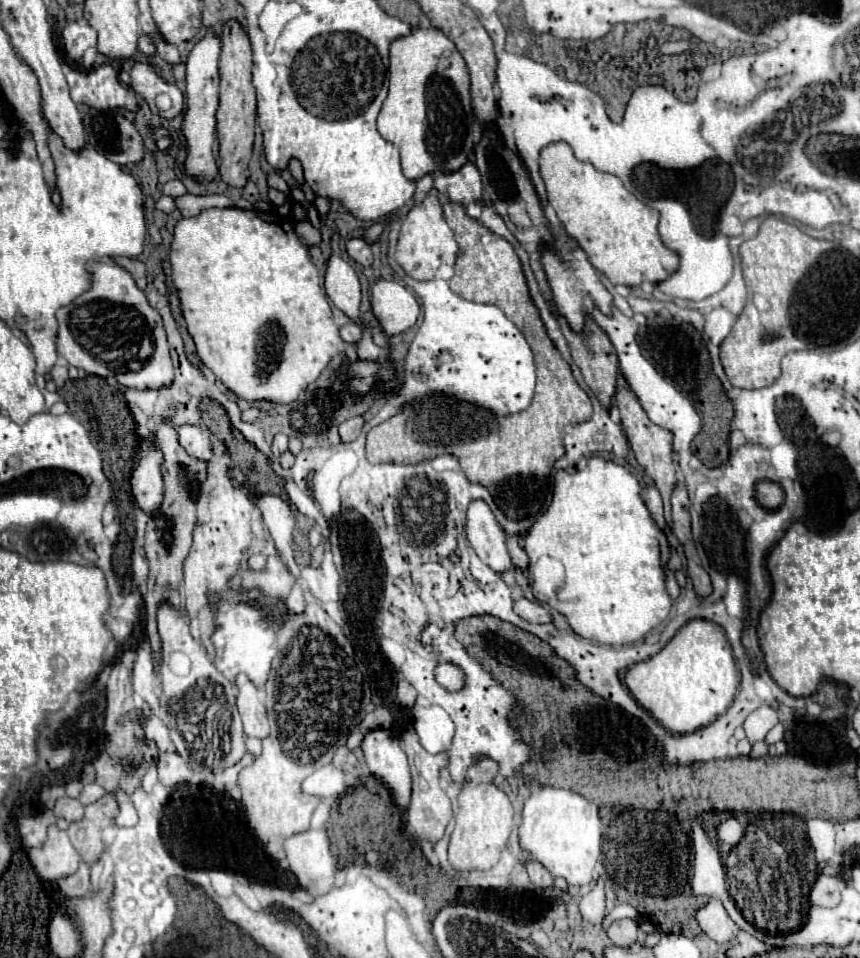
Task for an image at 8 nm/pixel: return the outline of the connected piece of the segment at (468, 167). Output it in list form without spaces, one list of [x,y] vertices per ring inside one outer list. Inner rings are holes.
[[[472,163],[462,165],[458,171],[452,173],[434,173],[434,187],[440,191],[440,201],[456,201],[468,205],[470,201],[482,199],[482,181],[480,173]]]

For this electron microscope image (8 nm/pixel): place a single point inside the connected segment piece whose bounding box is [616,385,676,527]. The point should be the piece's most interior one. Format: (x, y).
(652, 444)

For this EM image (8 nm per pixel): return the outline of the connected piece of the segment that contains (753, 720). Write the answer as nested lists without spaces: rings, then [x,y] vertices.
[[[762,705],[756,711],[752,711],[748,715],[748,719],[744,721],[744,731],[750,743],[756,741],[764,741],[764,737],[768,735],[768,731],[778,723],[778,713],[776,709],[772,709],[770,705]]]

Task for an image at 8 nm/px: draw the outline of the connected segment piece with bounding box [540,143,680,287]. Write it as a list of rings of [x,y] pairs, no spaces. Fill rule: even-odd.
[[[550,143],[542,149],[540,175],[546,183],[548,203],[554,207],[562,227],[612,285],[638,287],[644,281],[656,285],[676,273],[680,257],[660,239],[660,213],[626,191],[618,177],[580,163],[568,143]]]

